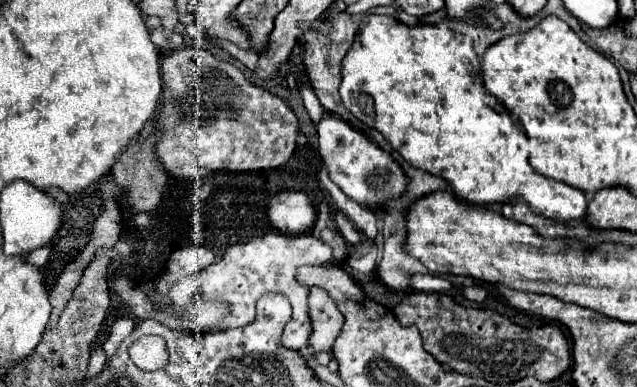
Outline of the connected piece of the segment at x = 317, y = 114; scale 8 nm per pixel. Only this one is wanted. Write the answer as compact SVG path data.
M298 82L298 89L300 95L302 96L304 106L310 115L310 118L312 119L314 124L317 124L323 117L325 109L320 104L311 87Z

